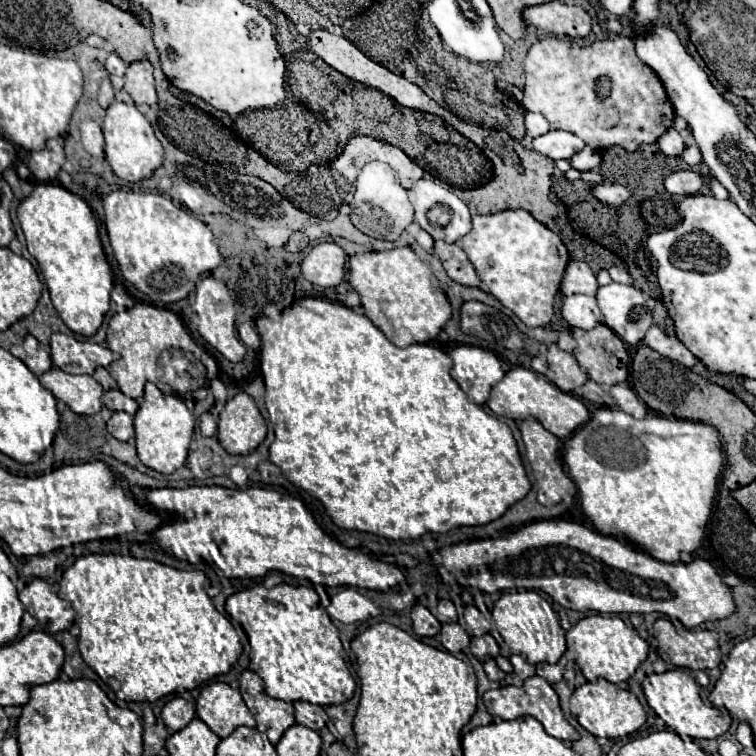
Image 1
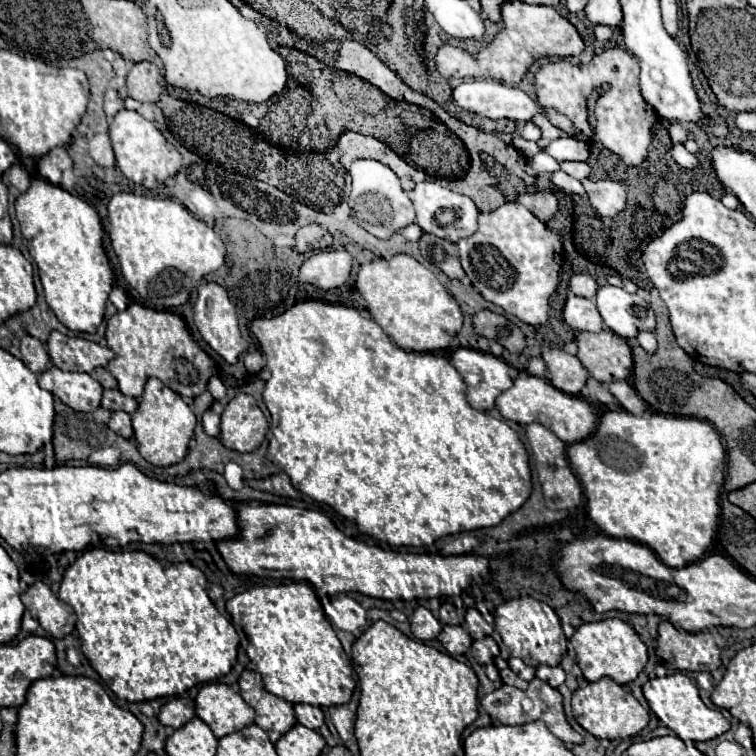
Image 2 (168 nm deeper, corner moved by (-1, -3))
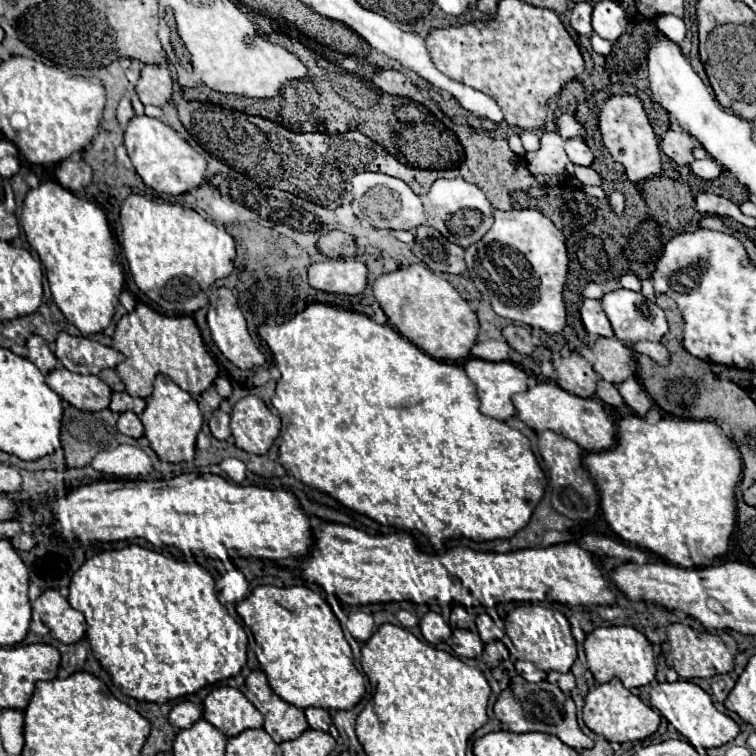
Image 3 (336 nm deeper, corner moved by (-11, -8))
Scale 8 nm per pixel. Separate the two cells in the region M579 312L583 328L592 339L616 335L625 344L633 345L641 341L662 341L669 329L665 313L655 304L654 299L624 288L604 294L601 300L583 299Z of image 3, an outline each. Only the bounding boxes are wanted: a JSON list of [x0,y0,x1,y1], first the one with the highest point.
[[600,288,669,345],[579,299,614,339]]

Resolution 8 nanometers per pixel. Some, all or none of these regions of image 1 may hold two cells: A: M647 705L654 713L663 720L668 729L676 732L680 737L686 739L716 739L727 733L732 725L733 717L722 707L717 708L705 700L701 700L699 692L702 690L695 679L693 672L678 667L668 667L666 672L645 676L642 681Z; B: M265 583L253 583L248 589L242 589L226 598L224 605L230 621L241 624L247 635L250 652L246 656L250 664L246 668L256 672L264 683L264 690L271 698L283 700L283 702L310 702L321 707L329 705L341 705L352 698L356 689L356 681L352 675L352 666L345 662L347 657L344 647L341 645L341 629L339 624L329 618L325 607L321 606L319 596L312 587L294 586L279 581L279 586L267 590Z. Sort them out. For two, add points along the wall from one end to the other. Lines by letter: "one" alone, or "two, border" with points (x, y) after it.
A: one
B: one

